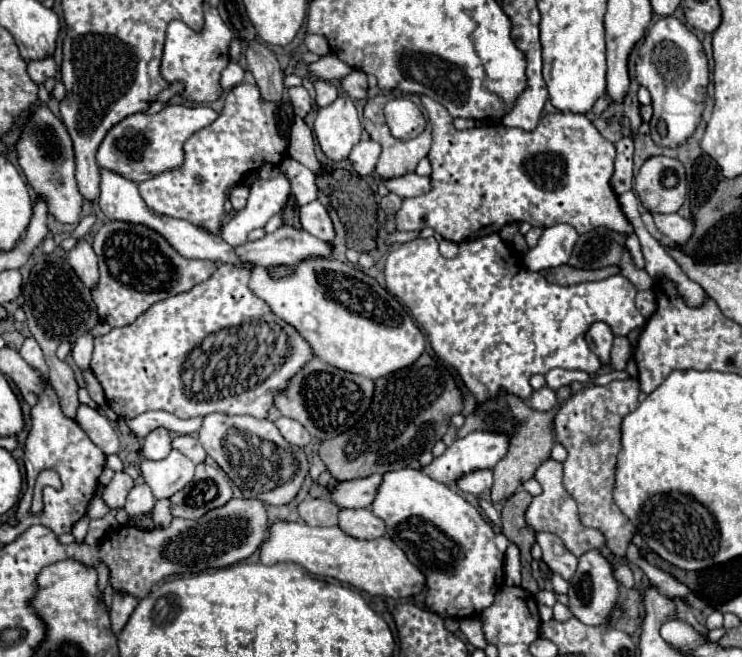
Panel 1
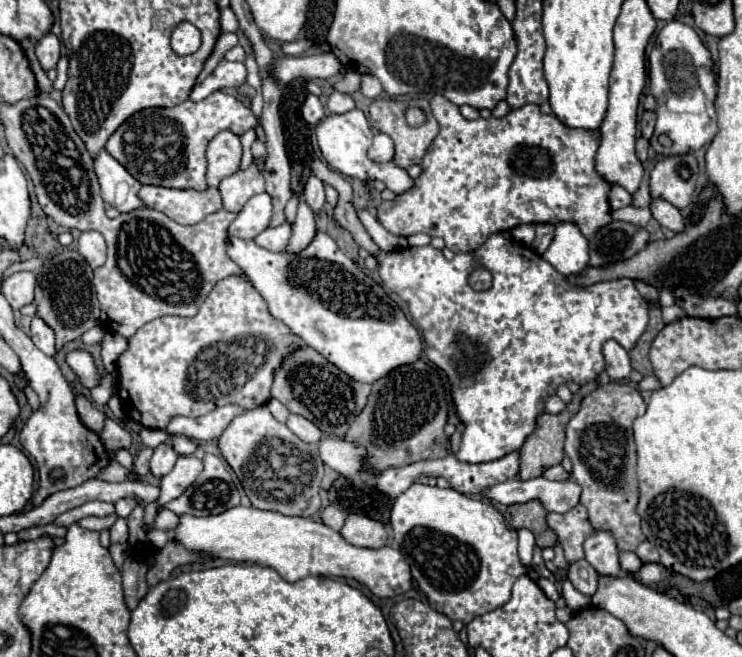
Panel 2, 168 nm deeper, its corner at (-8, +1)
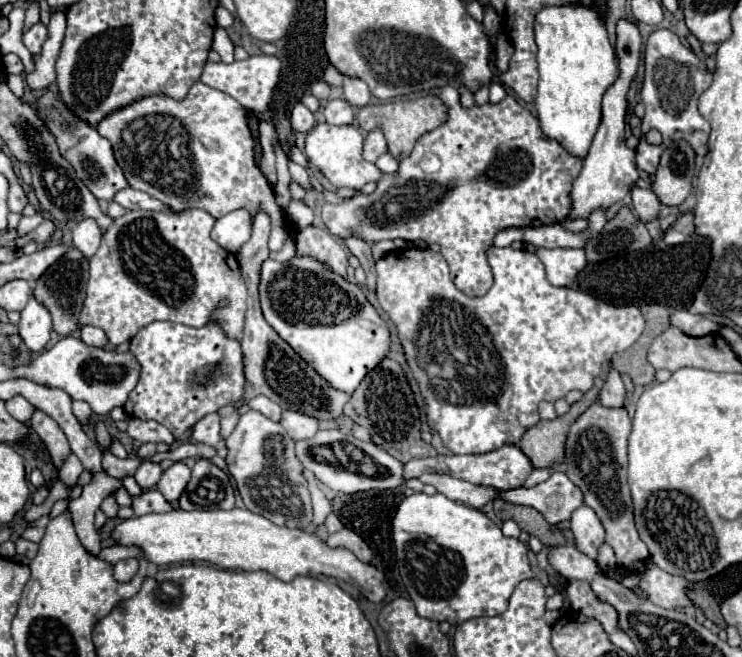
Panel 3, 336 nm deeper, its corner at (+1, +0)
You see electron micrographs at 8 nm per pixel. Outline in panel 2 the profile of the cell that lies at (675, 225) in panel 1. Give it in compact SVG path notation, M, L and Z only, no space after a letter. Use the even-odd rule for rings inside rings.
M652 198L648 208L652 212L652 218L658 220L662 226L666 226L666 228L670 228L674 232L684 230L684 220L680 216L680 210L676 206L672 206L670 202L666 202L662 198Z

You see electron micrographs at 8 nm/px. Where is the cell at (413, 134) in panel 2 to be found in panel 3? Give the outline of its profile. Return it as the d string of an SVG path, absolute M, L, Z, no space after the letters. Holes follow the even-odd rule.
M421 97L417 101L395 101L395 103L379 103L379 105L365 105L359 115L357 121L361 125L361 129L369 131L369 129L381 129L387 145L389 145L389 153L401 161L405 157L411 155L413 145L417 143L417 139L429 131L433 131L435 127L439 127L445 121L445 107L437 97Z

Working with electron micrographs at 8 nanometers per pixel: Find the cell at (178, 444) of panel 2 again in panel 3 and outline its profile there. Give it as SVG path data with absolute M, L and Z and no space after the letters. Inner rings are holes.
M129 419L128 421L127 433L139 443L155 441L155 443L171 445L175 441L171 431L155 421L139 421L139 419Z

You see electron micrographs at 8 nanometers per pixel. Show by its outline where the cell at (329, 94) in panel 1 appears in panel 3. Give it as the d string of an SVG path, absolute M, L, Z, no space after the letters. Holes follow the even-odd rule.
M345 99L327 101L323 107L325 121L331 125L347 125L353 123L353 107Z

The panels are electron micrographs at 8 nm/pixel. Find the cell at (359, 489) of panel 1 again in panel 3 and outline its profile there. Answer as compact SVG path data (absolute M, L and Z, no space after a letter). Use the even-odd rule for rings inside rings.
M505 445L501 449L495 449L483 455L437 455L437 457L425 457L425 459L411 459L403 465L403 479L409 481L415 477L421 477L423 473L445 473L445 475L453 475L469 483L509 489L509 487L523 485L525 479L531 475L531 471L533 467L529 459L523 455L523 451L515 445Z

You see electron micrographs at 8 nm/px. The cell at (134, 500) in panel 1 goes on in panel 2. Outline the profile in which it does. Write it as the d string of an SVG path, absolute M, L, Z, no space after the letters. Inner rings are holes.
M122 498L122 500L118 500L114 506L116 506L116 514L122 516L122 518L126 518L126 516L138 506L138 502L132 500L132 498Z

